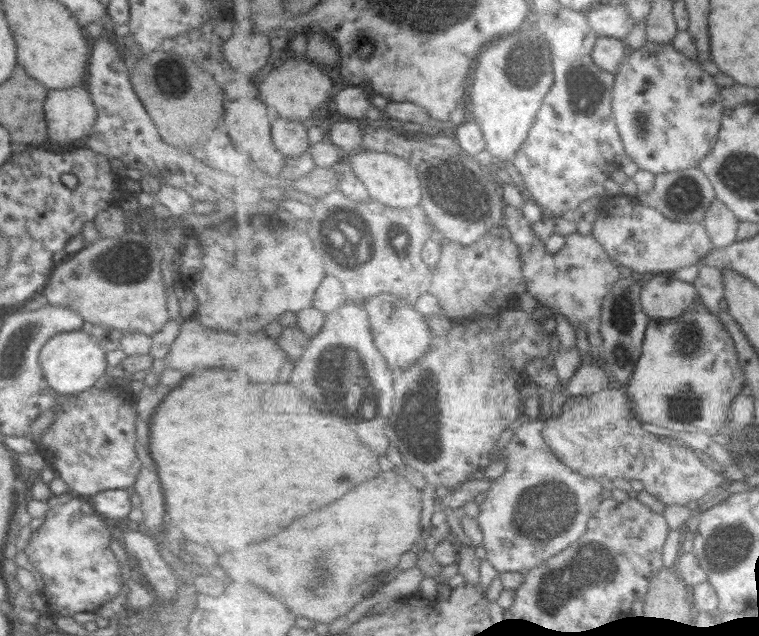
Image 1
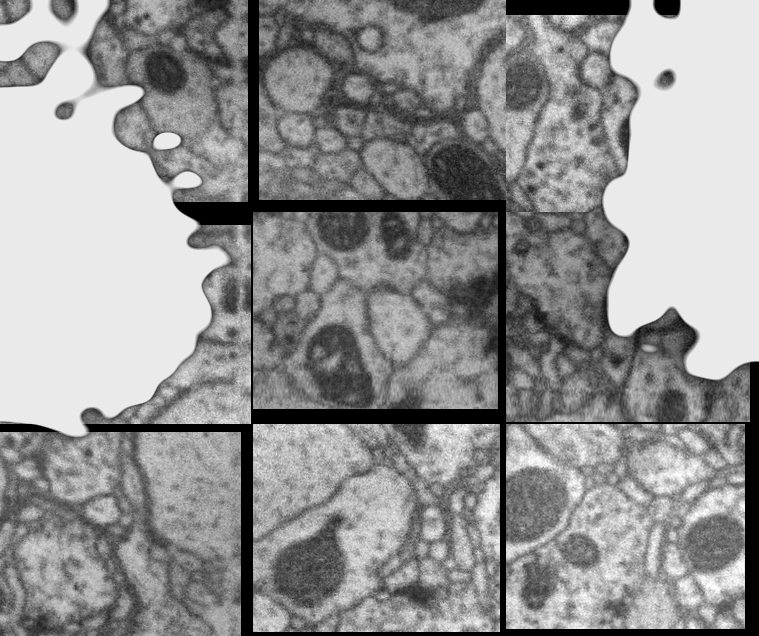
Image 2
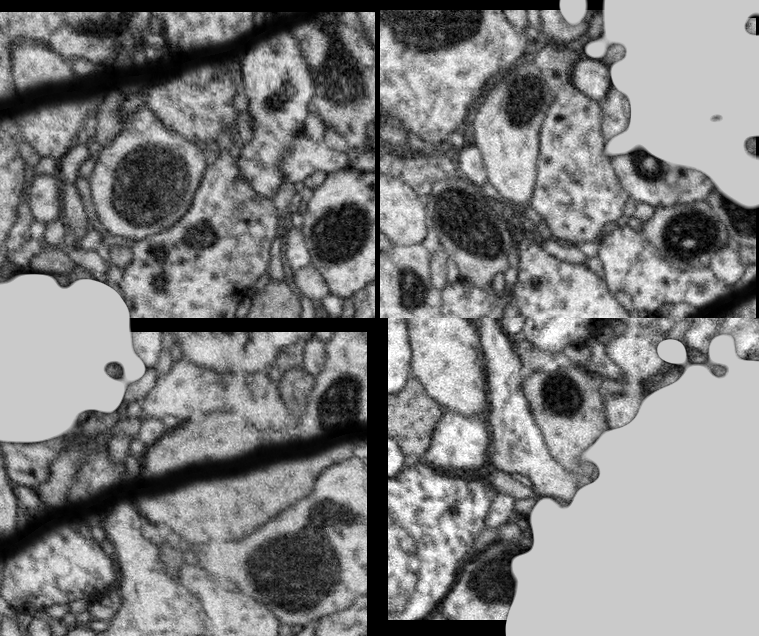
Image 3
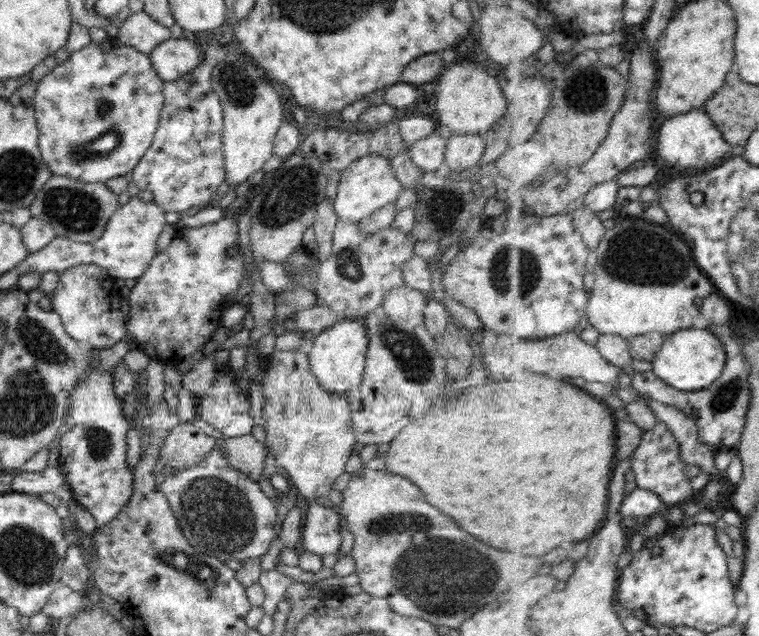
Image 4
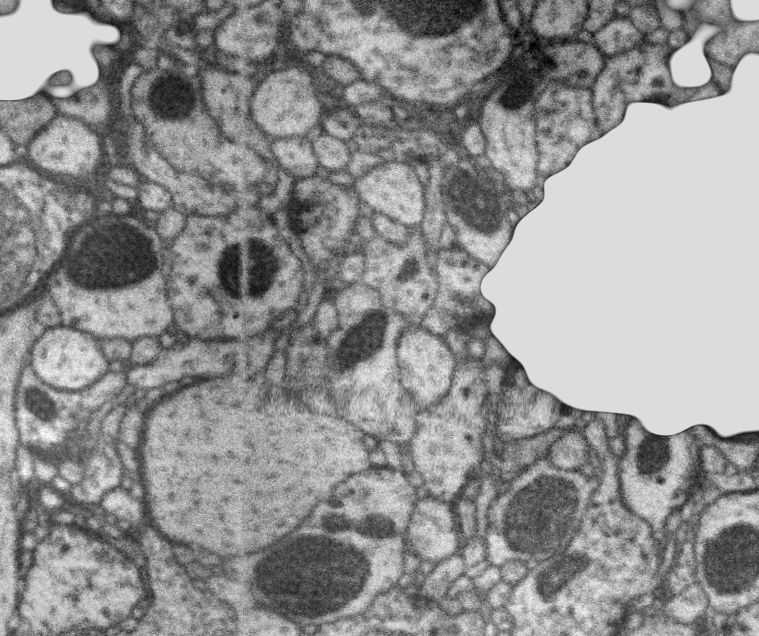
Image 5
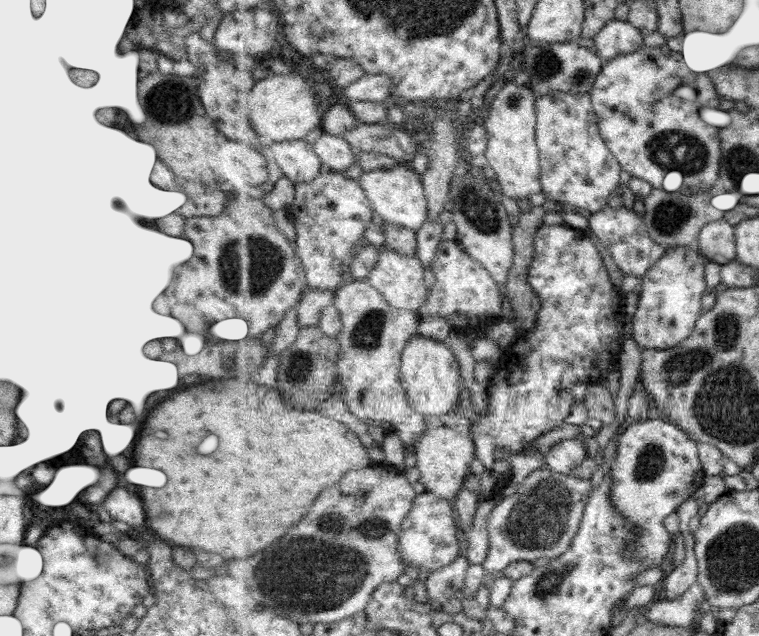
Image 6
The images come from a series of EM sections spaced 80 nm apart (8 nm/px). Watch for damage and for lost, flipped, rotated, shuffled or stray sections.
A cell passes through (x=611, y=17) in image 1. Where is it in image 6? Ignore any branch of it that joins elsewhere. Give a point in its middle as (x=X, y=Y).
(x=620, y=37)

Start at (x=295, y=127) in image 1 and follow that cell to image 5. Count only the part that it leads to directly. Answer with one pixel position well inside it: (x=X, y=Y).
(x=299, y=156)

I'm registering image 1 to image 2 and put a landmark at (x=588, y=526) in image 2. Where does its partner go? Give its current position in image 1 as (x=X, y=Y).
(x=602, y=534)

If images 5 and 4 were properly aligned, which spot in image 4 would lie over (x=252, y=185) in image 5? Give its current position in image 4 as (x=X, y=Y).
(x=506, y=185)

